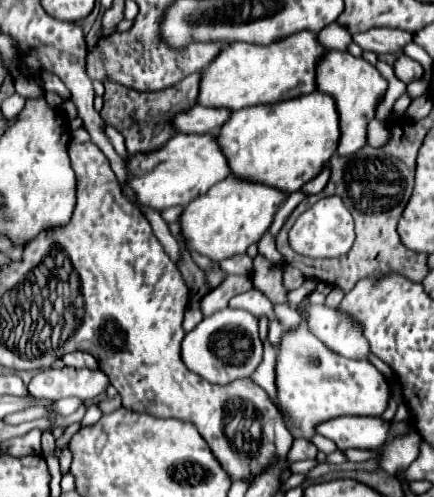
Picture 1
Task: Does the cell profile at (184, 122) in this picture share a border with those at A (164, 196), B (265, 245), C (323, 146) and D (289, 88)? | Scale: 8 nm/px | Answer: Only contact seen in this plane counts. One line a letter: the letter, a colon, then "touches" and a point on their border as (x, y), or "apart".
A: touches (195, 133)
B: apart
C: touches (225, 122)
D: touches (214, 106)

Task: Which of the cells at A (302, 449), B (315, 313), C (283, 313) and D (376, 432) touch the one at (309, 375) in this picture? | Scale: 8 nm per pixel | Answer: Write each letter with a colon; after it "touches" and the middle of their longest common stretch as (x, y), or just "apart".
A: touches (304, 437)
B: touches (328, 346)
C: touches (295, 329)
D: touches (345, 415)

